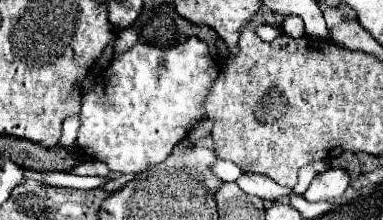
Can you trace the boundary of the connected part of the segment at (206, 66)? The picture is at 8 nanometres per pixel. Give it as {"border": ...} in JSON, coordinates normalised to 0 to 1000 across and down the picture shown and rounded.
{"border":[[[493,168],[478,205],[441,223],[358,195],[321,250],[300,250],[295,286],[269,332],[269,355],[253,350],[248,364],[243,414],[217,432],[201,659],[243,723],[279,741],[295,786],[368,786],[431,732],[452,659],[488,623],[504,568],[530,541],[525,486],[572,323],[572,286],[551,277],[540,205],[514,168]]]}

